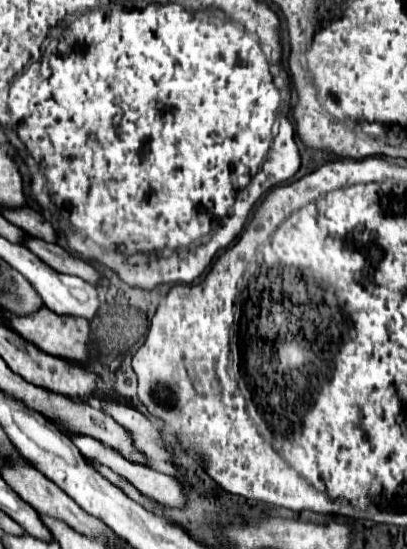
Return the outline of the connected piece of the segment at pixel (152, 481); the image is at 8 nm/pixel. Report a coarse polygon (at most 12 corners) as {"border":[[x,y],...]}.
{"border":[[69,437],[85,457],[133,481],[169,509],[187,505],[177,479],[129,463],[93,437]]}

